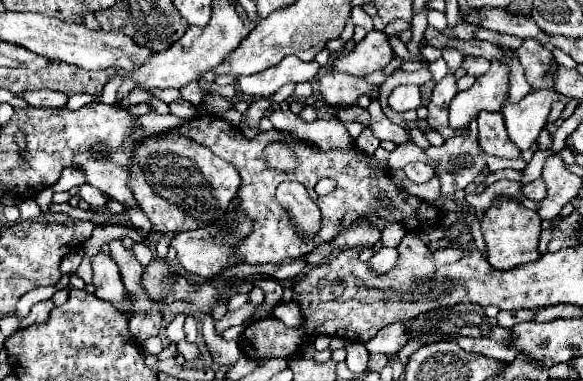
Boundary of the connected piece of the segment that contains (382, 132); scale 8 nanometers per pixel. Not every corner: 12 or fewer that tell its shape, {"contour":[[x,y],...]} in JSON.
{"contour":[[378,103],[368,107],[370,129],[378,139],[396,145],[408,143],[408,131],[392,123]]}

